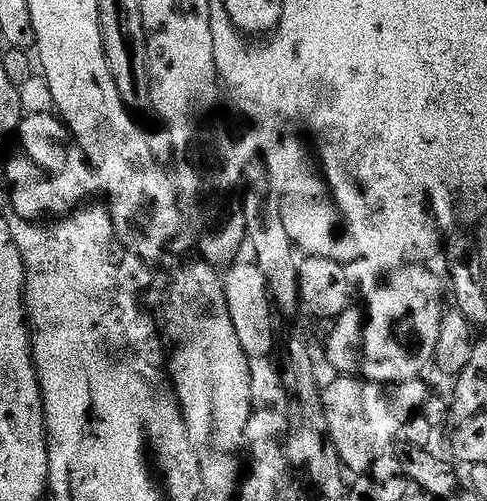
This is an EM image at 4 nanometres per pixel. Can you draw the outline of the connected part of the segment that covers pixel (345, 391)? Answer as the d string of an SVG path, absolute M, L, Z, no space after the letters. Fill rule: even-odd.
M336 376L333 379L329 386L327 383L323 387L328 436L336 446L345 471L352 476L367 475L374 460L397 445L404 425L421 413L430 389L424 380L385 384L351 376Z

